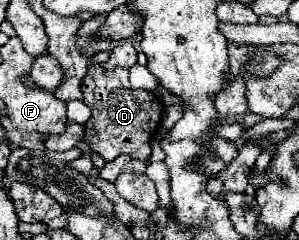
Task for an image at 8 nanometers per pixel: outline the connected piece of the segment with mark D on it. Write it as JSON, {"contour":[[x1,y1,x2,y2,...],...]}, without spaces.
{"contour":[[119,43,111,49,107,63,89,65,81,89,85,91,85,105,91,109,91,119,85,125,85,139,105,161,117,155,129,155,147,161,151,155,151,137,161,125,163,105,151,91,131,89,129,69,137,63,137,51,131,43]]}

